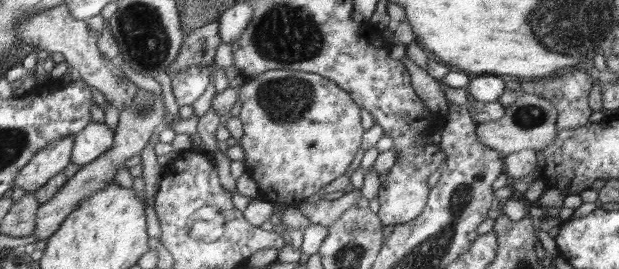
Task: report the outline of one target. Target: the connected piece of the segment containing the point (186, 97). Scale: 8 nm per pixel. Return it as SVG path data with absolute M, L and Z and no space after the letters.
M191 66L172 79L172 90L179 107L192 106L210 85L211 69L208 66Z

